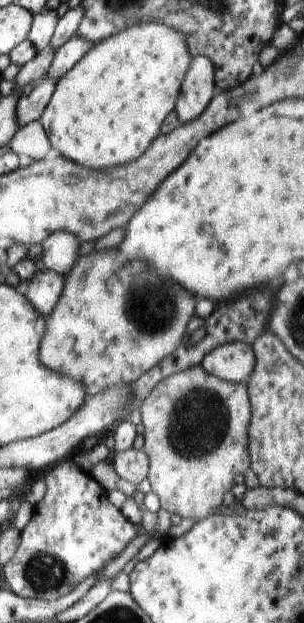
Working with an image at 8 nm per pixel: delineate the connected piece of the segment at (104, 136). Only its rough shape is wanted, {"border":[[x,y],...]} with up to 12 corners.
{"border":[[158,21],[94,43],[39,118],[93,169],[140,158],[192,56]]}

